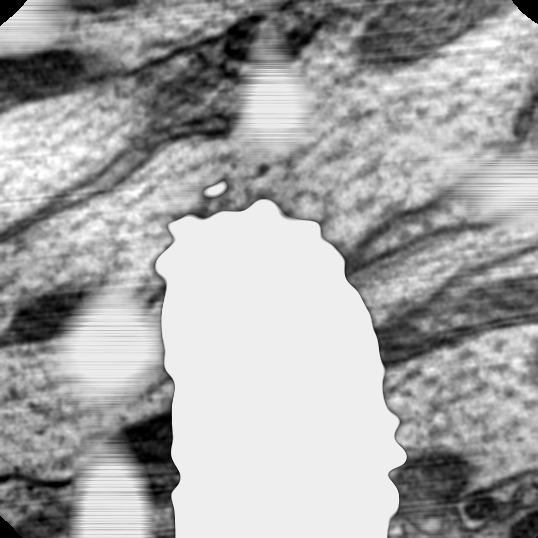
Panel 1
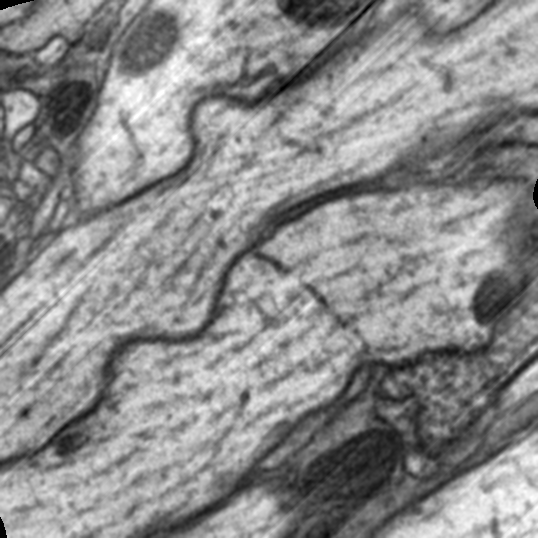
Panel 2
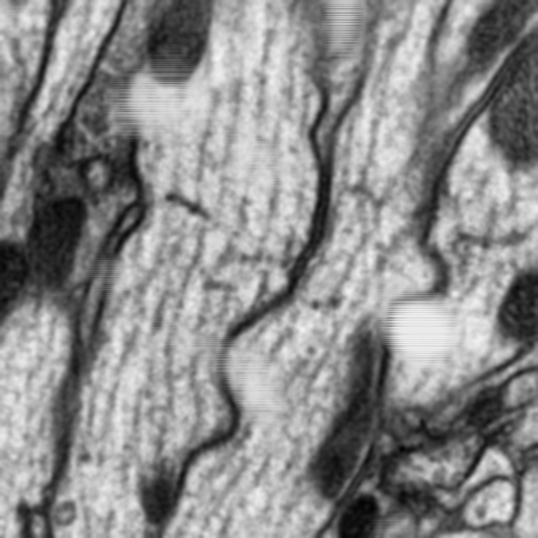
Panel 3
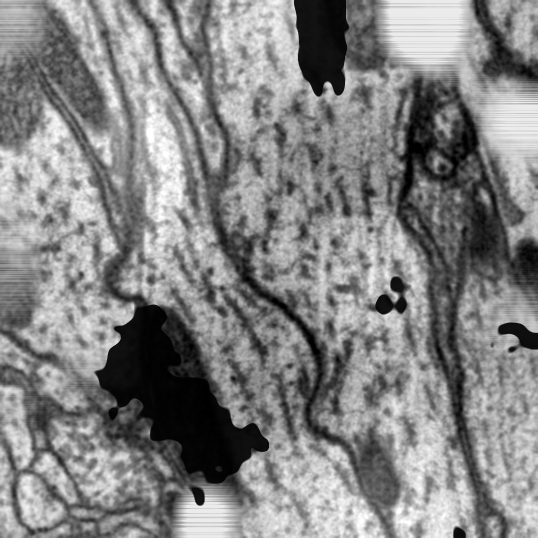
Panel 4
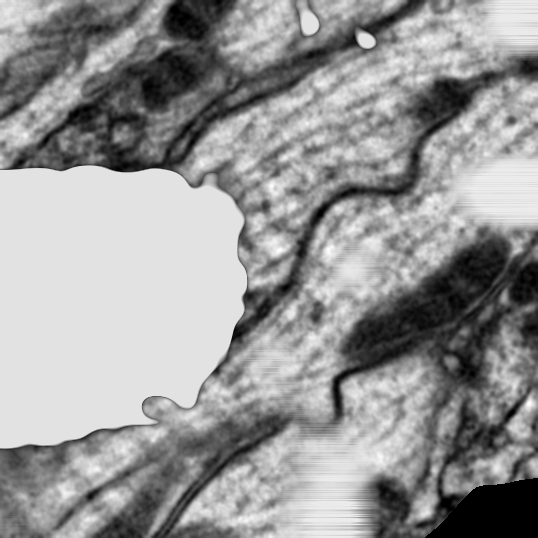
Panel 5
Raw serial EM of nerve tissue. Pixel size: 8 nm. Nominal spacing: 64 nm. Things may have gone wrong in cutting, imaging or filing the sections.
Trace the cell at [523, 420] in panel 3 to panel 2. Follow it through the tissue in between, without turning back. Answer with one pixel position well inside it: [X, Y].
[56, 47]

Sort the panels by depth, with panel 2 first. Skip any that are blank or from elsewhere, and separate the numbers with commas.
2, 3, 5, 4, 1

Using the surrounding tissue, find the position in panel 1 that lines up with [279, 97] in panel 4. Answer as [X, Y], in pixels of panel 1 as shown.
[392, 148]

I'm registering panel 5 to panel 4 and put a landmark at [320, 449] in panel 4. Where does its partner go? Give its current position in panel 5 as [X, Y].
[425, 167]

